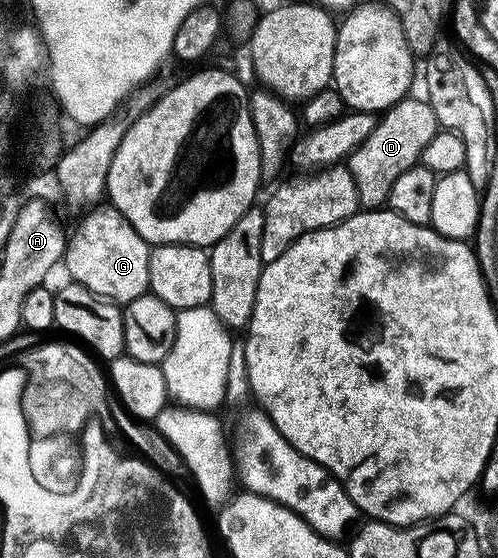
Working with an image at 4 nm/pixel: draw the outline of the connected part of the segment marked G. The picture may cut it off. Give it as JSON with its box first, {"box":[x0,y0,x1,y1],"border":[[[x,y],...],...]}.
{"box":[64,205,152,305],"border":[[[98,205],[87,210],[85,212],[87,215],[79,221],[74,235],[72,231],[66,244],[64,267],[66,263],[66,271],[70,274],[69,278],[73,282],[84,285],[84,289],[119,305],[125,305],[150,291],[150,253],[152,247],[144,237],[140,237],[140,233],[136,233],[134,226],[114,206],[102,206]]]}

